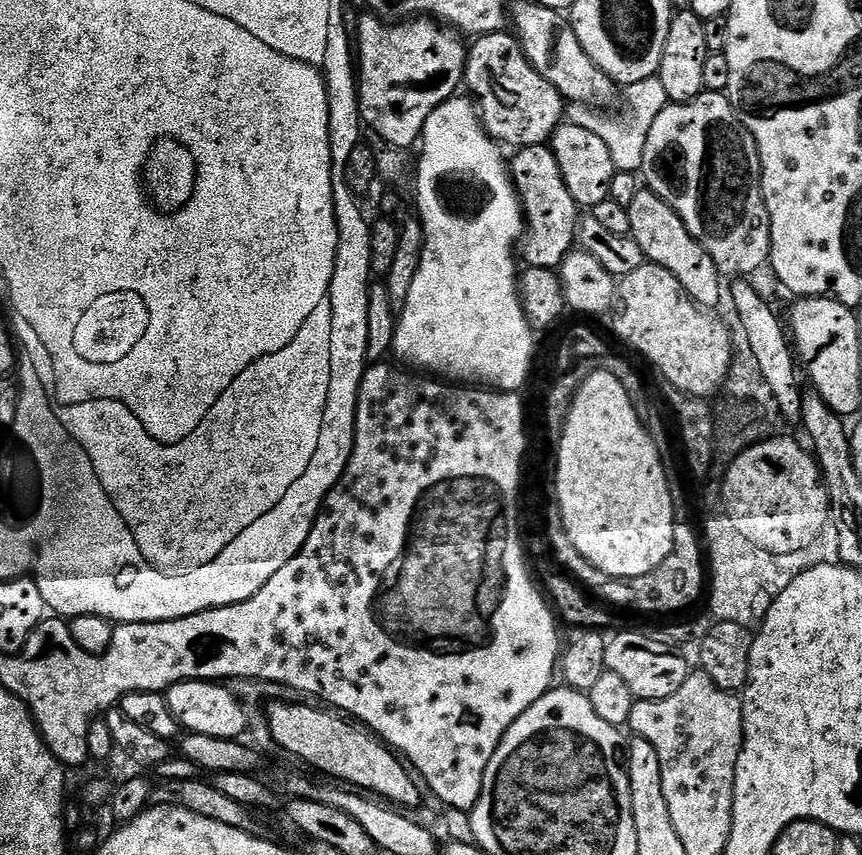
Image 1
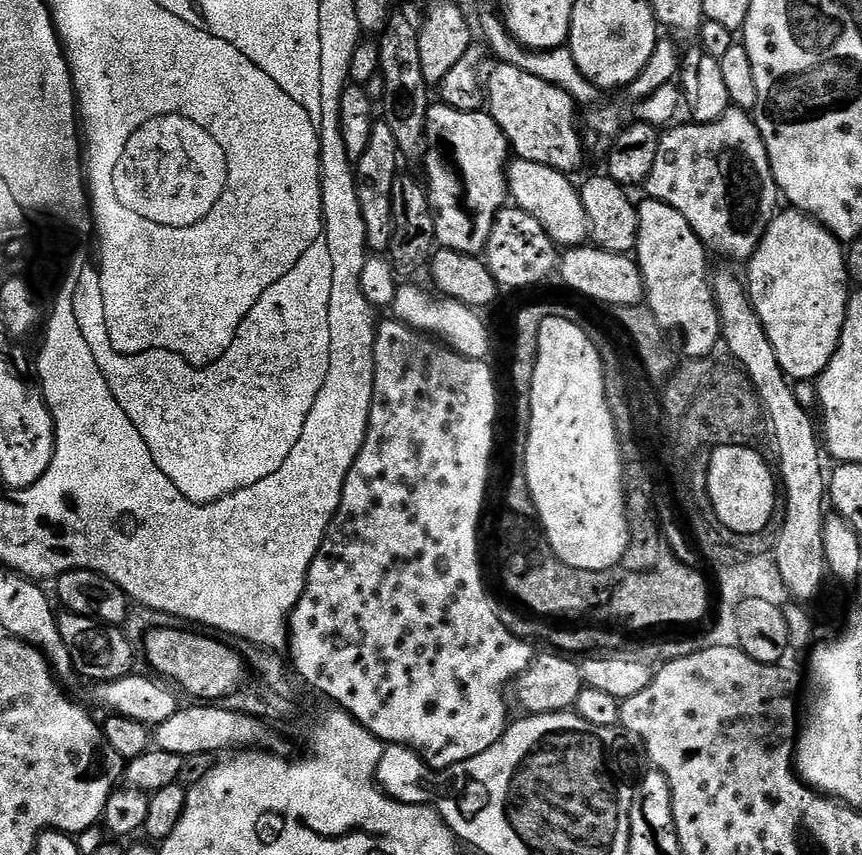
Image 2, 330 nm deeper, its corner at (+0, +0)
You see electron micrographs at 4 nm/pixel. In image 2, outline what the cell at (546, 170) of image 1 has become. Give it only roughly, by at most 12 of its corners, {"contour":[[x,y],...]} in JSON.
{"contour":[[429,107],[435,243],[483,253],[509,199],[487,112]]}

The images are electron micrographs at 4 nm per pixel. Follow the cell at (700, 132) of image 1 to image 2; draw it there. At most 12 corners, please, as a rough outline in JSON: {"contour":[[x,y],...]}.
{"contour":[[745,109],[661,135],[647,195],[747,262],[781,199]]}

